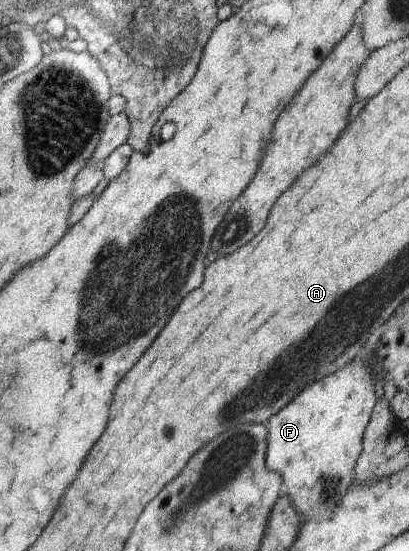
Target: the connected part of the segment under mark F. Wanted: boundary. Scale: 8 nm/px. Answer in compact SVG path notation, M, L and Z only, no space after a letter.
M361 355L364 363L362 365L357 365L355 362L349 363L345 365L345 367L341 367L339 371L335 371L333 375L327 375L323 381L319 379L317 383L313 383L311 387L307 387L307 389L303 389L285 409L281 409L271 421L269 421L269 437L267 437L267 449L266 449L266 465L269 471L273 471L273 473L277 473L283 481L283 493L287 495L289 501L291 501L291 505L294 507L297 515L300 517L300 521L302 523L319 523L319 521L323 521L325 517L329 517L331 515L331 511L335 511L337 507L339 507L339 503L344 500L344 497L347 495L347 491L349 491L349 487L351 487L351 483L354 483L354 475L355 475L355 467L357 463L357 459L359 459L359 455L361 455L363 451L363 437L365 433L365 429L369 424L373 409L375 405L378 403L375 393L374 393L374 383L375 380L372 379L372 375L370 374L370 369L367 367L366 360L364 358L365 355Z

